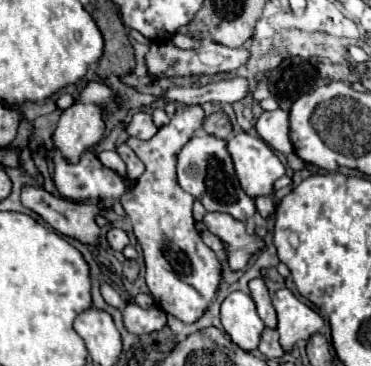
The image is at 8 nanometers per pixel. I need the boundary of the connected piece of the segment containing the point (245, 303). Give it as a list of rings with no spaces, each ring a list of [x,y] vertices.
[[[232,292],[222,302],[222,326],[230,340],[242,350],[254,350],[264,330],[254,302],[244,292]]]

